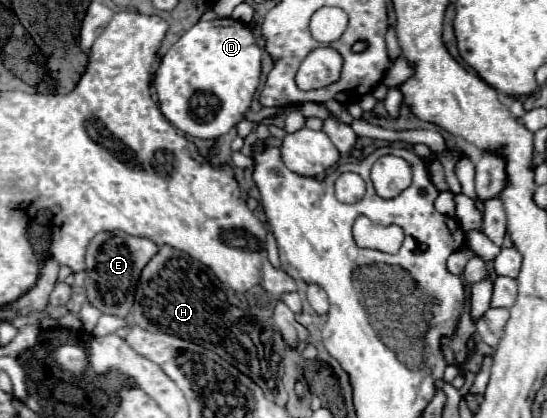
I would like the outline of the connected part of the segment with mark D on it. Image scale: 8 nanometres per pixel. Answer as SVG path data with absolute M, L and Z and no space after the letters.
M234 18L200 20L164 54L154 80L160 112L192 138L220 138L250 108L260 84L262 50L250 28Z

